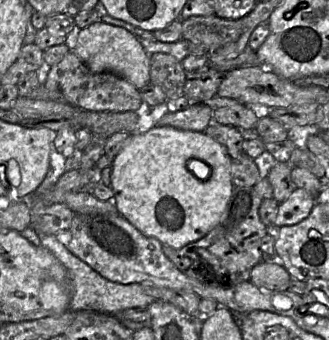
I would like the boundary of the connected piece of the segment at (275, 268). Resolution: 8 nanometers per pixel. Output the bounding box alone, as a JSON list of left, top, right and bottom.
[249,259,291,291]

